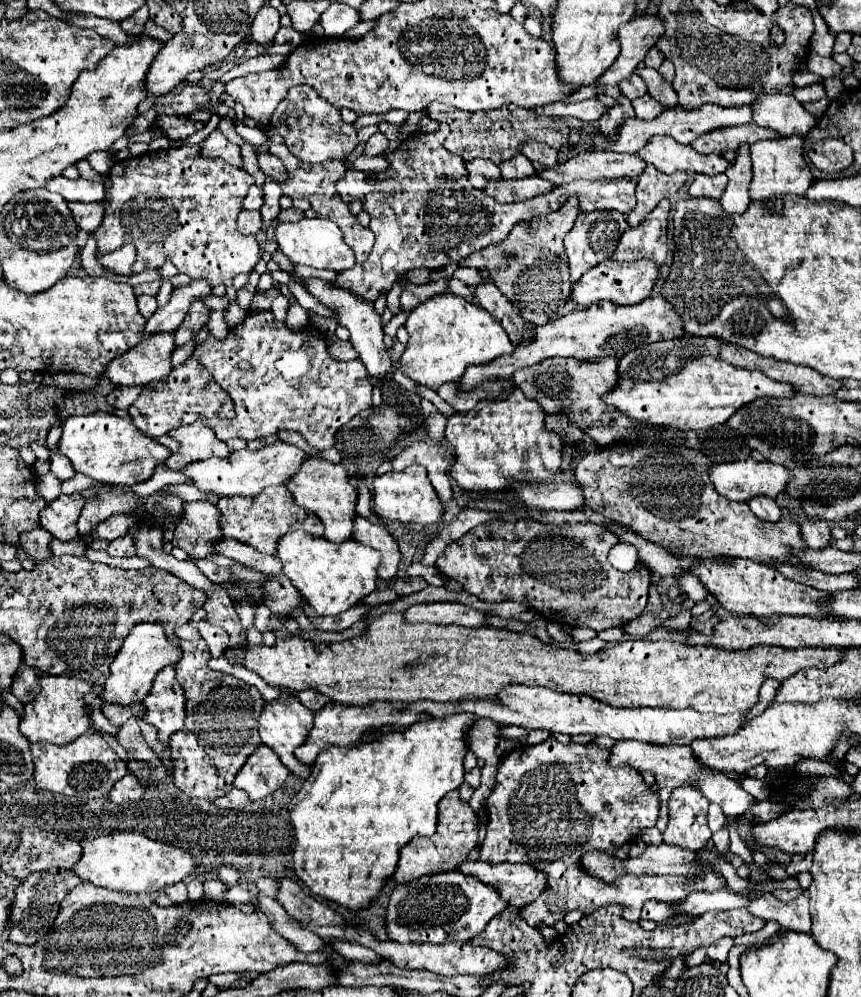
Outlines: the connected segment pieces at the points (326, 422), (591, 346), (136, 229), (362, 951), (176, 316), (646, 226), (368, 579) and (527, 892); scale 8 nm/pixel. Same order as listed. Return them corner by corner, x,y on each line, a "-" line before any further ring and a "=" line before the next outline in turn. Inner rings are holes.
255,312
247,314
247,318
229,330
225,340
217,340
209,336
203,344
197,346
195,358
213,374
215,382
229,392
229,396
235,402
237,416
233,420
221,420
221,418
201,418
207,426
211,426
219,440
229,438
243,438
243,440
257,440
271,434
277,434
279,430
291,430
299,432
307,438
307,442
317,450
333,448
335,444
335,432
347,424
353,416
357,416
363,410
371,410
371,392
373,384
367,378
365,370
349,370
349,362
333,360
327,352
327,340
323,334
301,334
291,332
285,322
277,322
273,312
-
247,360
251,364
251,370
241,370
239,362
=
655,292
653,296
633,306
617,306
613,302
601,302
587,310
571,312
545,326
537,326
535,338
531,338
531,342
529,338
523,340
515,348
513,356
501,356
485,366
469,366
459,386
461,390
471,390
487,378
511,378
515,370
539,364
545,358
553,358
553,356
565,356
565,358
571,356
577,360
593,360
603,356
621,358
625,352
635,350
639,346
659,342
659,340
669,340
669,338
681,338
681,336
685,336
681,316
673,308
673,304
659,292
=
201,144
171,146
165,150
147,152
141,158
117,162
109,172
109,180
113,182
111,198
101,202
105,208
105,218
103,224
95,230
95,238
99,252
117,250
127,242
137,242
133,274
145,268
157,270
169,258
179,272
185,272
191,278
209,280
211,286
217,286
229,284
237,274
249,274
259,262
259,244
255,236
239,234
235,224
237,214
243,210
241,202
255,180
243,168
229,166
221,158
201,156
=
329,940
329,944
333,946
333,950
337,954
341,954
343,958
347,960
357,960
357,962
379,962
381,958
371,950
371,948
365,948
365,946
359,946
357,942
341,942
341,940
=
191,280
187,286
175,288
169,302
161,308
157,308
157,312
147,320
145,330
141,336
149,336
149,334
163,334
163,332
171,332
177,330
179,324
183,322
189,306
195,300
201,300
205,296
211,296
211,286
209,282
201,282
201,280
=
665,198
641,226
625,230
613,258
615,260
651,258
657,262
657,266
661,266
669,252
669,242
667,242
669,212
671,212
671,202
669,198
=
293,530
279,540
277,556
283,564
283,574
293,582
317,616
337,616
377,588
377,568
381,564
381,554
357,540
335,544
325,538
305,534
303,530
=
467,860
459,866
463,874
471,874
485,884
493,884
509,906
525,906
533,902
547,886
545,874
529,864
489,864
481,860

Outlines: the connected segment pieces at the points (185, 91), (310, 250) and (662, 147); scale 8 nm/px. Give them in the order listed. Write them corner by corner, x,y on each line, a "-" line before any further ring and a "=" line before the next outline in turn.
185,85
177,90
173,100
173,110
177,114
191,114
195,110
201,110
209,102
207,90
197,85
=
301,218
295,224
279,224
275,228
275,238
279,244
279,250
293,262
293,264
305,264
313,268
327,268
327,270
347,270
355,266
353,250
345,244
343,234
337,224
323,220
323,218
=
651,138
647,144
647,154
639,154
647,164
653,164
659,172
671,174
677,170
699,172
715,176
725,172
731,162
719,154
699,154
691,146
681,146
673,138

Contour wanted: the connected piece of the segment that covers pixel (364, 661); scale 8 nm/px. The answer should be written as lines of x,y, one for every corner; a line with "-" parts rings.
385,612
383,616
379,616
377,620
371,622
369,630
357,638
345,640
345,642
333,642
333,644
315,644
297,636
289,636
289,638
279,638
275,646
243,646
241,650
227,650
225,658
231,662
233,656
235,658
243,658
245,668
253,670
255,674
259,674
269,686
273,688
289,688
295,692
301,690
317,690
321,694
327,694
333,702
341,702
347,706
361,706
367,702
375,702
375,700
387,700
387,702
417,702
417,700
435,700
435,702
457,702
457,700
479,700
479,698
495,698
495,694
507,686
507,684
525,684
525,686
545,686
551,690
559,690
559,692
569,692
569,694
589,694
605,704
611,706
619,706
619,708
671,708
671,710
697,710
697,712
713,712
713,714
727,714
727,712
745,712
749,708
753,708
757,704
759,698
759,688
767,678
775,678
779,682
787,680
789,676
797,674
799,670
805,668
825,668
825,666
835,666
841,658
843,658
843,650
845,648
801,648
801,650
785,650
785,648
777,648
777,646
757,646
745,652
729,652
729,650
719,650
713,646
687,646
681,642
667,642
667,640
659,640
659,642
649,642
649,640
625,640
625,642
617,642
615,646
603,648
595,654
581,654
575,650
563,650
557,648
553,644
543,644
541,640
537,640
531,634
517,634
517,632
509,632
505,628
493,628
493,626
481,626
481,628
465,628
465,626
457,626
457,624
449,624
449,626
437,626
437,624
409,624
403,618
403,612

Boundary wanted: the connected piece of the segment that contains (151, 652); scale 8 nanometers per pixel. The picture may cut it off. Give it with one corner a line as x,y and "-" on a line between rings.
153,622
137,624
123,640
121,650
111,664
111,676
105,682
101,698
105,702
115,702
115,704
133,704
143,700
151,690
155,674
165,666
175,666
181,660
181,654
183,654
181,648
169,642
161,624

